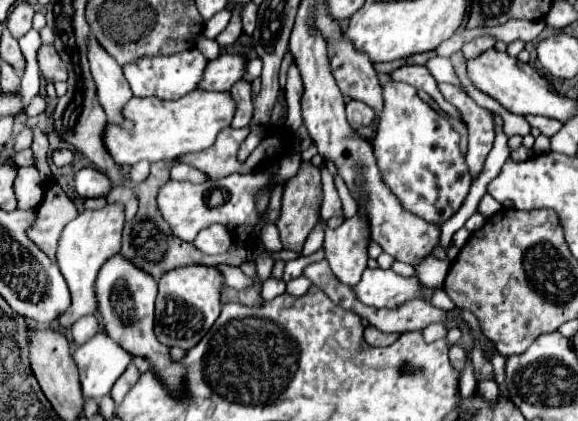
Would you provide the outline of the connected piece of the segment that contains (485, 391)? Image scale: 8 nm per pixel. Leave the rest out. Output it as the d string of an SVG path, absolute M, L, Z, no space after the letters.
M494 380L479 381L477 384L477 392L479 392L487 402L495 402L499 396L499 388Z

